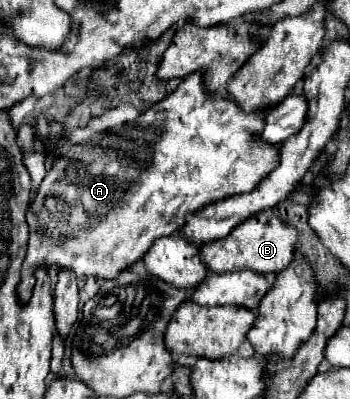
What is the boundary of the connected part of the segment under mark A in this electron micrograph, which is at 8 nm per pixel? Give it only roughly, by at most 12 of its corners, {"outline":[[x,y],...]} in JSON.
{"outline":[[202,72],[76,144],[30,204],[32,268],[116,278],[254,190],[306,96],[246,114]]}

